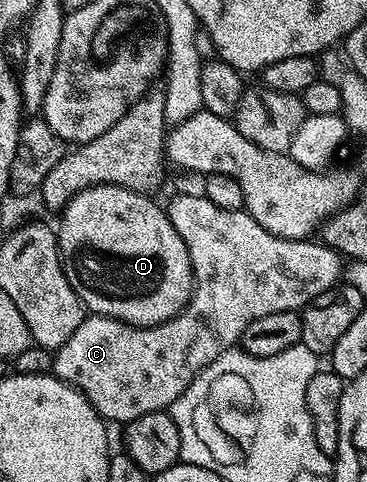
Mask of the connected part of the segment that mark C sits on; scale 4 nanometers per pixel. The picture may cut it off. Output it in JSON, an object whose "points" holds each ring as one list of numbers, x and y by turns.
{"points":[[183,192,165,204,165,211,189,250,195,285,191,287,187,305,172,320,152,328,133,326,108,316,88,315,81,326,69,334,69,342,62,344,54,353,53,375,84,392,104,420,120,420,123,426,141,418,141,414,170,409,171,404,185,394,193,378,209,366,209,362,221,358,221,354,239,344,249,322,265,318,265,314,299,312,309,301,317,298,317,294,325,294,325,290,340,283,345,272,344,257,329,245,311,238,277,238,277,234,269,234,269,230,265,230,265,226,256,222,246,210,221,210,221,206,213,206,213,202,202,194,190,196]]}

